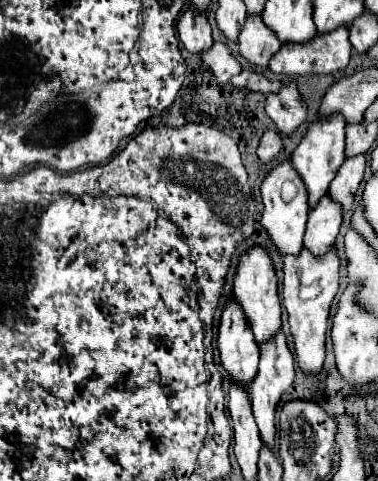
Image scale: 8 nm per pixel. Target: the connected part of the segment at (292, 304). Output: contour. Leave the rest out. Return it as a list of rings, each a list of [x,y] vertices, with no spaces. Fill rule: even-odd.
[[[306,249],[298,257],[284,257],[284,307],[288,311],[288,323],[294,337],[294,353],[298,359],[298,367],[306,377],[316,377],[322,371],[326,349],[326,329],[332,299],[338,291],[340,283],[340,263],[336,257],[336,249],[332,249],[324,257],[314,257]]]

